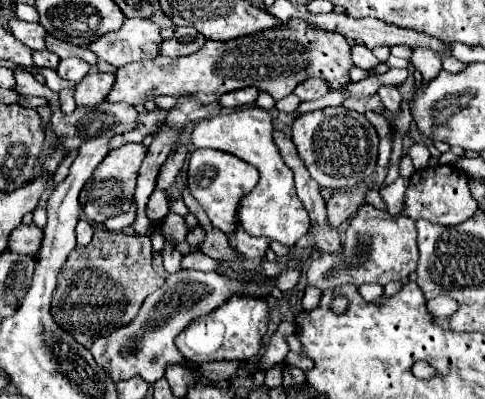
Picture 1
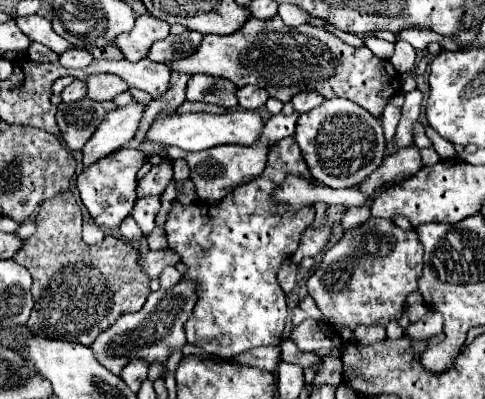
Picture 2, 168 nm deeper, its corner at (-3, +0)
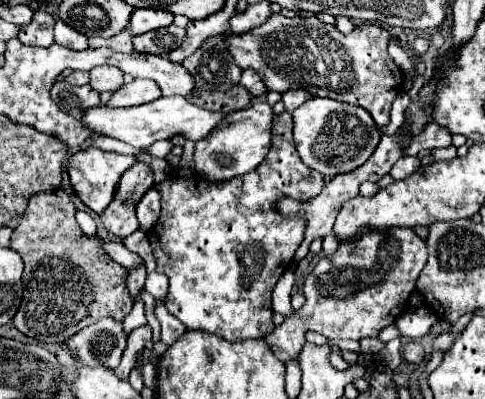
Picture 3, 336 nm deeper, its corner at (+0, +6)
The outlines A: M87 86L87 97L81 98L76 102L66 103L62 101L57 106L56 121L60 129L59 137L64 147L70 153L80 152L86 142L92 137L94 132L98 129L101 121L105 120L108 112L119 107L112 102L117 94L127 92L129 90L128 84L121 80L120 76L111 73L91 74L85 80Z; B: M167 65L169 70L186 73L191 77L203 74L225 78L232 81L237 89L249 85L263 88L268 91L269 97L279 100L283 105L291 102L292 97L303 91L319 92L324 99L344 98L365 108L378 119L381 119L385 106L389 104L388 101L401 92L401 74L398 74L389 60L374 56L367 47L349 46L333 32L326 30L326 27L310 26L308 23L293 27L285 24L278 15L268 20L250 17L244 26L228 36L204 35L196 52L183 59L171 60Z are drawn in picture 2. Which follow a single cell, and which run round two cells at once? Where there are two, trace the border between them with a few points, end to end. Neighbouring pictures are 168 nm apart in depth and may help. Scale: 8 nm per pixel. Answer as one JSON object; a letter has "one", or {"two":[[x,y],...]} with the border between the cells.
{"A":{"two":[[86,97],[96,101],[111,101]]},"B":"one"}

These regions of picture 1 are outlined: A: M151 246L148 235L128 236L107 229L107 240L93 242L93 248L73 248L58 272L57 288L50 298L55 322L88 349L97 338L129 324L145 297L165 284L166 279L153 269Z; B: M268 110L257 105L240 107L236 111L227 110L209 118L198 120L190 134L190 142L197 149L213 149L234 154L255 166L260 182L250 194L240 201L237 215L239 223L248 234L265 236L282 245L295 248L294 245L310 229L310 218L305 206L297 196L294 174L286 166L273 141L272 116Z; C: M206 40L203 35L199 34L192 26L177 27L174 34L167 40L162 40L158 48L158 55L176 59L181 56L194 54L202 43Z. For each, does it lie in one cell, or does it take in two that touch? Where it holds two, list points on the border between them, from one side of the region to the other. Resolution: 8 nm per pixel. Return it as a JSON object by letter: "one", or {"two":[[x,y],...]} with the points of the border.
{"A":"one","B":"one","C":"one"}

